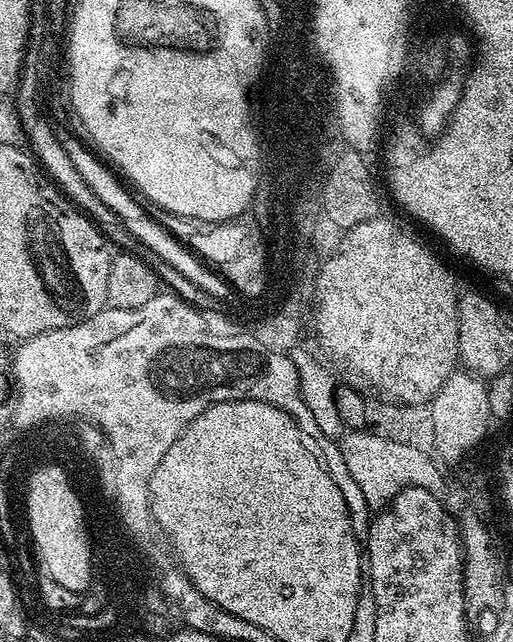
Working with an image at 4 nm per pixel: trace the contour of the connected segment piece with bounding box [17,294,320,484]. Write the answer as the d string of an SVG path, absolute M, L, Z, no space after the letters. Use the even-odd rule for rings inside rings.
M161 294L150 302L146 302L146 306L138 306L134 310L105 307L104 311L94 314L89 320L82 321L81 324L46 330L42 334L32 336L32 342L24 348L23 352L20 352L19 360L17 361L17 376L20 379L21 390L20 421L23 421L24 424L30 424L32 421L44 419L44 416L57 416L60 415L60 412L77 411L99 420L100 424L107 427L107 431L111 433L112 442L116 444L116 452L120 452L120 484L128 484L128 480L132 480L132 484L140 484L140 480L147 481L150 475L152 475L156 460L159 460L160 456L165 456L166 450L170 450L170 446L174 446L174 442L178 442L182 430L186 430L186 426L190 426L190 422L194 422L194 418L198 418L198 414L202 414L202 410L222 402L230 402L231 400L261 400L267 404L273 404L276 408L288 412L295 418L302 430L302 434L313 438L319 437L318 422L314 422L314 414L310 414L310 410L306 407L302 398L300 375L296 365L281 359L280 356L275 356L271 352L265 351L262 344L256 344L254 340L247 340L245 336L212 336L209 321L206 322L203 319L207 320L197 309L190 307L179 296Z

